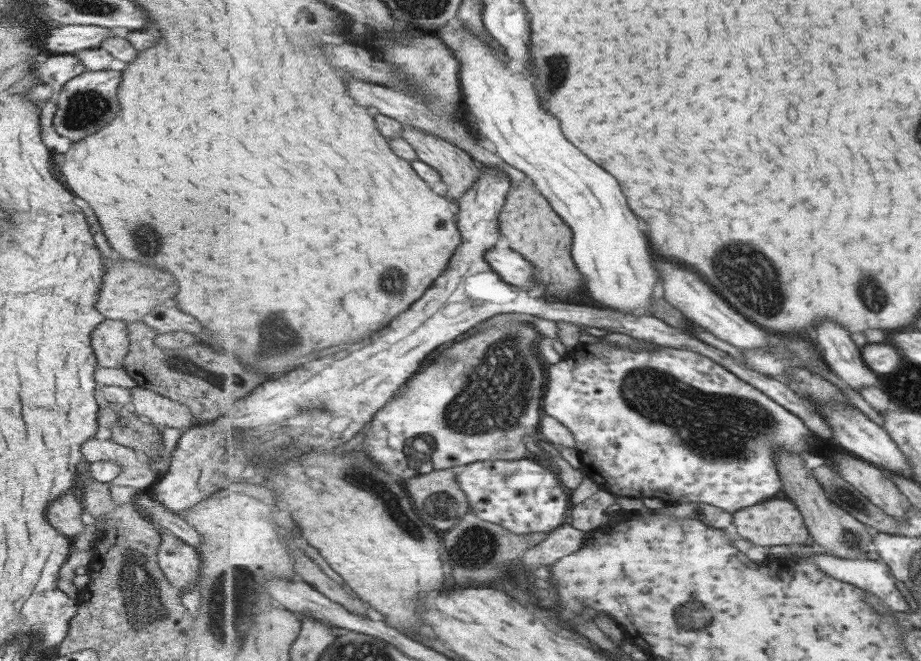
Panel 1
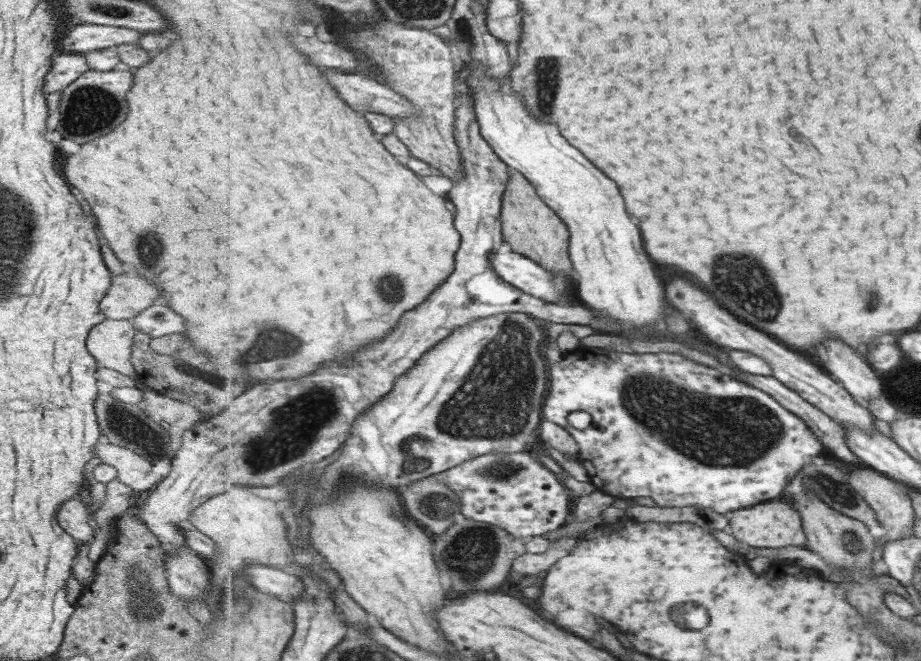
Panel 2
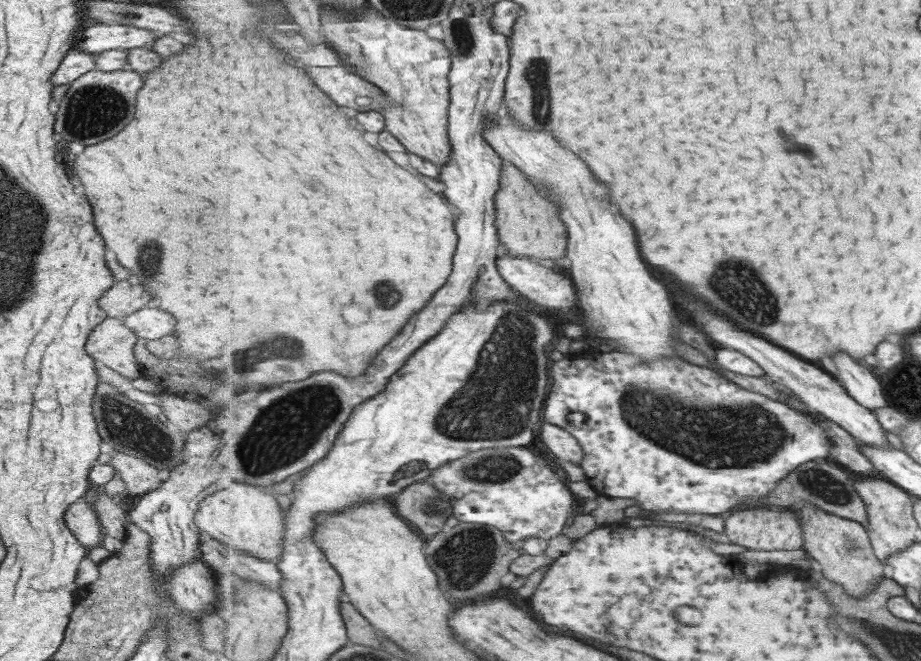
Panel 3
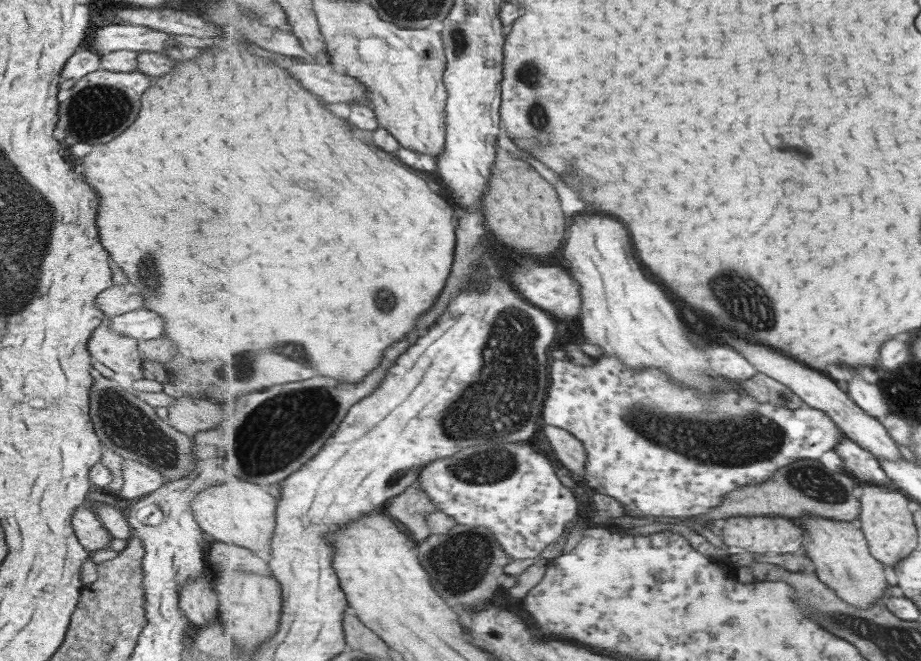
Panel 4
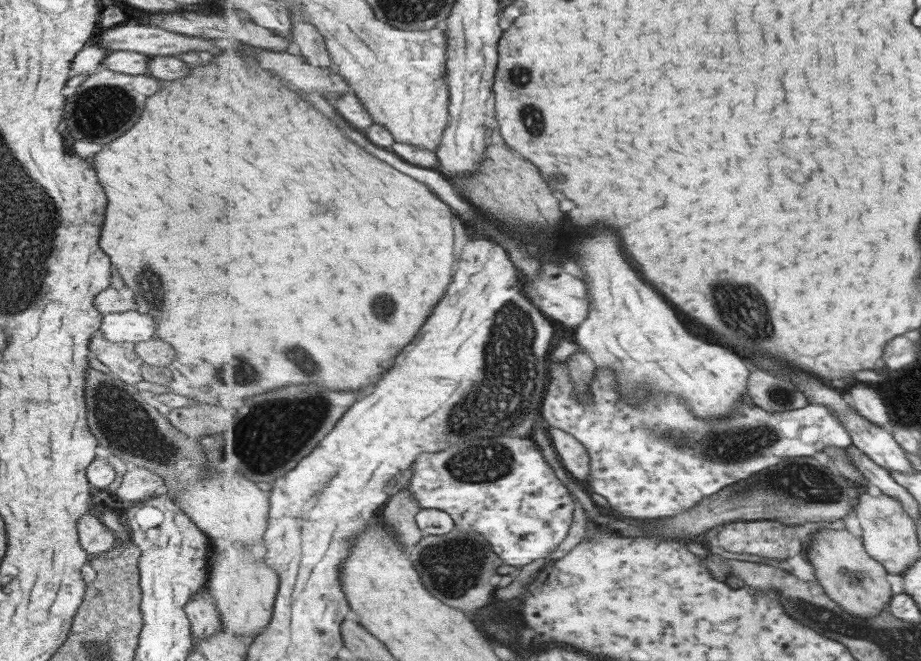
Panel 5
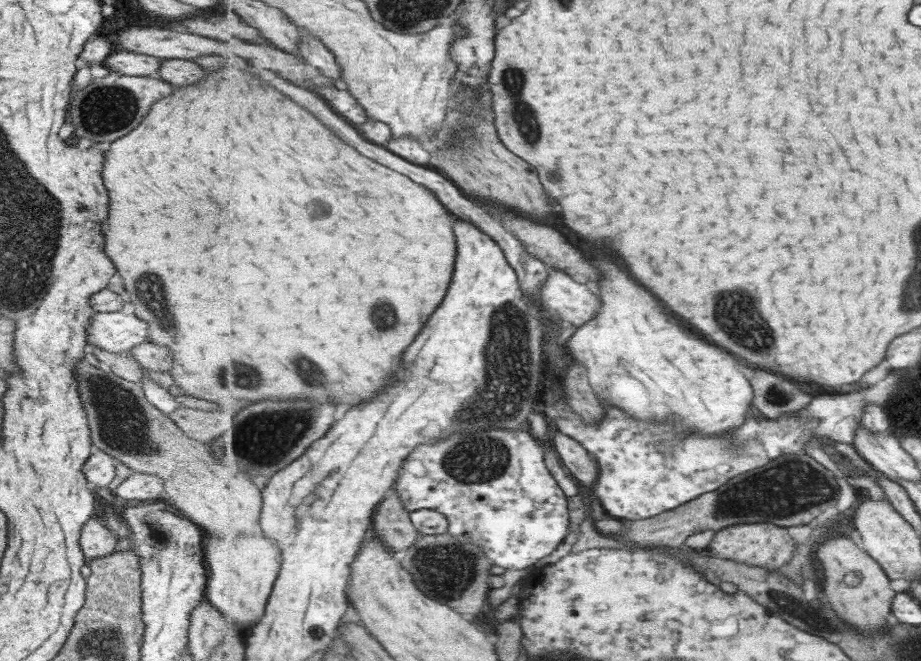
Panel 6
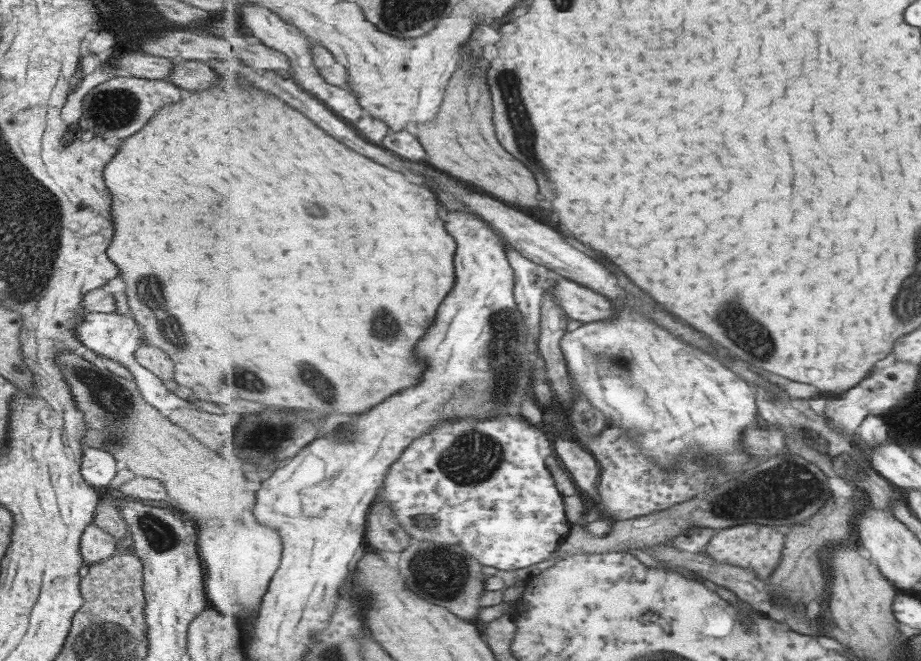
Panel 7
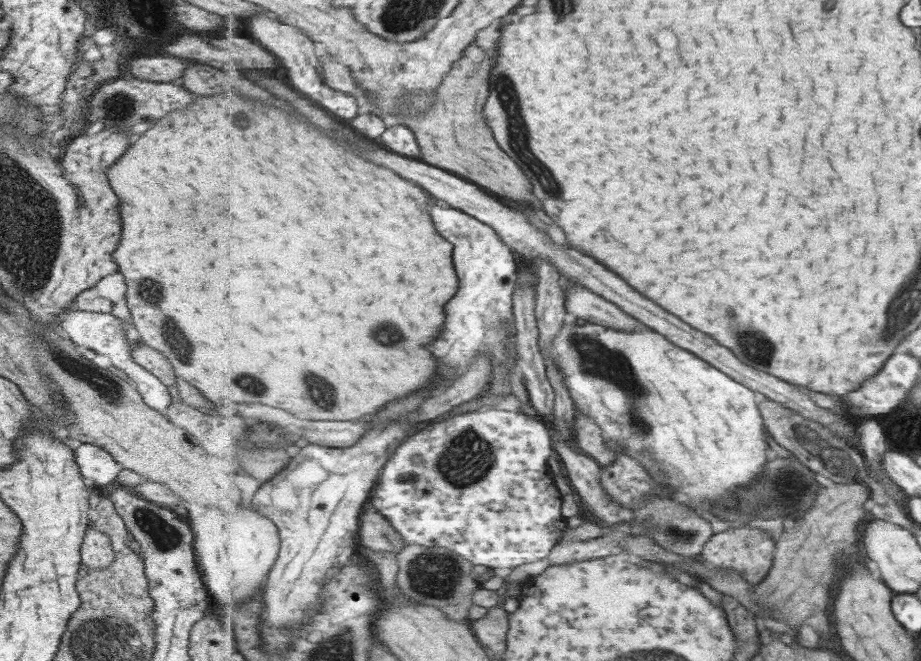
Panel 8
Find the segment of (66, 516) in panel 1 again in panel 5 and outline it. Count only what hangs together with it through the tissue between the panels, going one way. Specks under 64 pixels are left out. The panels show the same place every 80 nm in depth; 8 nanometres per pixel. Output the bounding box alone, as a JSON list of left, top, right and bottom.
[76,512,116,558]

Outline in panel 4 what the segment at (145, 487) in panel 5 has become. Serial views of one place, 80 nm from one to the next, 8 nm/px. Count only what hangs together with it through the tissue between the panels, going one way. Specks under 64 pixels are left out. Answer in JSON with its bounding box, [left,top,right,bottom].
[114,459,162,500]

